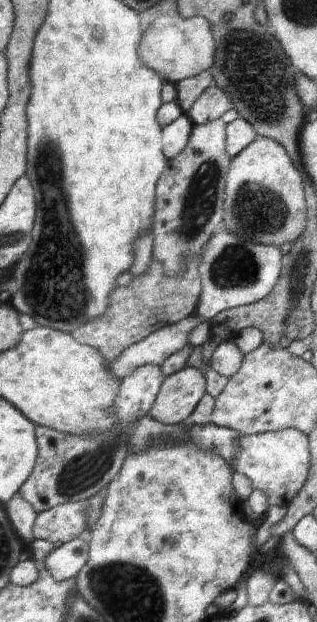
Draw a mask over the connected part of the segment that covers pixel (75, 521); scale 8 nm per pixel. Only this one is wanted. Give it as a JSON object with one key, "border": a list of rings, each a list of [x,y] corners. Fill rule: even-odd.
{"border":[[[74,501],[38,514],[33,527],[34,540],[68,543],[88,529],[88,501]]]}

